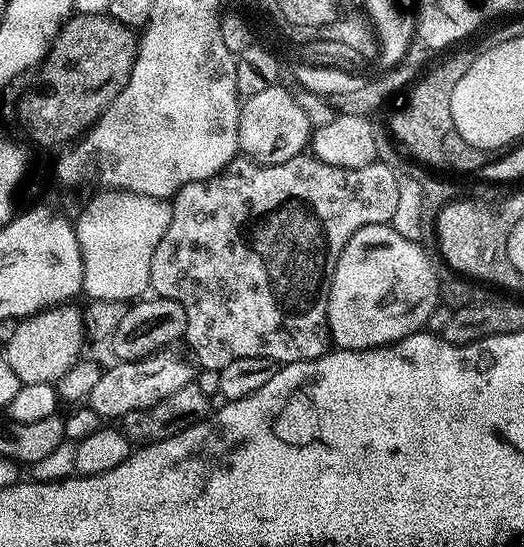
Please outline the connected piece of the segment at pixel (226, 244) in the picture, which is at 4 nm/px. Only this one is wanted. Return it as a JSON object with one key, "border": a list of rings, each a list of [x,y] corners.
{"border":[[[302,153],[291,157],[291,161],[267,164],[256,163],[248,157],[238,157],[232,159],[220,175],[212,175],[210,179],[203,181],[191,181],[191,185],[183,185],[183,189],[179,189],[171,199],[171,225],[167,225],[163,241],[155,245],[155,257],[151,257],[149,286],[154,296],[183,305],[183,313],[187,313],[187,329],[183,343],[188,354],[195,360],[196,366],[207,371],[221,371],[223,365],[231,365],[231,361],[239,361],[239,357],[267,357],[275,364],[284,365],[317,359],[326,354],[331,347],[327,313],[329,282],[335,273],[339,253],[343,253],[347,241],[351,241],[351,237],[359,233],[359,229],[380,223],[392,224],[399,197],[397,177],[396,170],[380,161],[363,165],[359,169],[343,169],[339,165],[327,165],[327,161],[312,153]]]}

